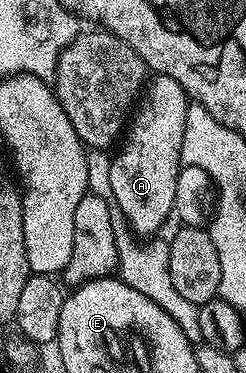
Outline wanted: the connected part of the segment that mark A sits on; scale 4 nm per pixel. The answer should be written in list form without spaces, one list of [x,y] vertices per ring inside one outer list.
[[[155,74],[143,86],[141,97],[134,107],[129,118],[129,125],[125,130],[125,137],[122,139],[123,147],[111,160],[109,168],[109,185],[113,188],[115,203],[121,208],[127,225],[130,226],[136,236],[155,236],[159,229],[167,222],[167,217],[172,217],[175,209],[175,197],[177,196],[177,176],[181,169],[183,157],[183,137],[185,136],[185,116],[189,99],[187,93],[173,80],[164,74]]]

